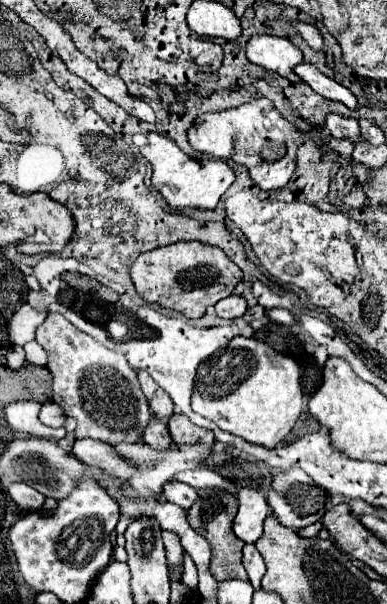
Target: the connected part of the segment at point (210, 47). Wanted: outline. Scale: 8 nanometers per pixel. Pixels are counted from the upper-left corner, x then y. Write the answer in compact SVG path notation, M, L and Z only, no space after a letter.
M193 40L189 54L201 72L217 72L223 62L223 50L211 40Z

